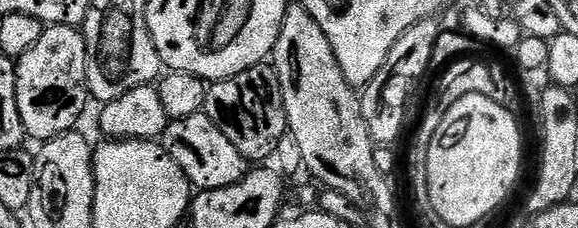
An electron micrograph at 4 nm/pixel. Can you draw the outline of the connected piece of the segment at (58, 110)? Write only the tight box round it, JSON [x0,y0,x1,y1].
[16,25,92,141]

